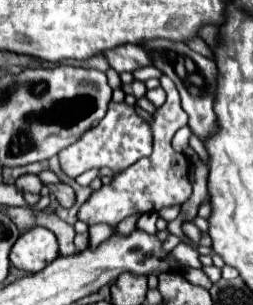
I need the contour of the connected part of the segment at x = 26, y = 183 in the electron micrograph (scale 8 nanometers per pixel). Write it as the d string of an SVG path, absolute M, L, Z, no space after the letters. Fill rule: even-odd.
M22 175L22 177L16 179L16 189L20 193L24 193L24 191L28 191L28 193L40 193L42 181L36 175Z

